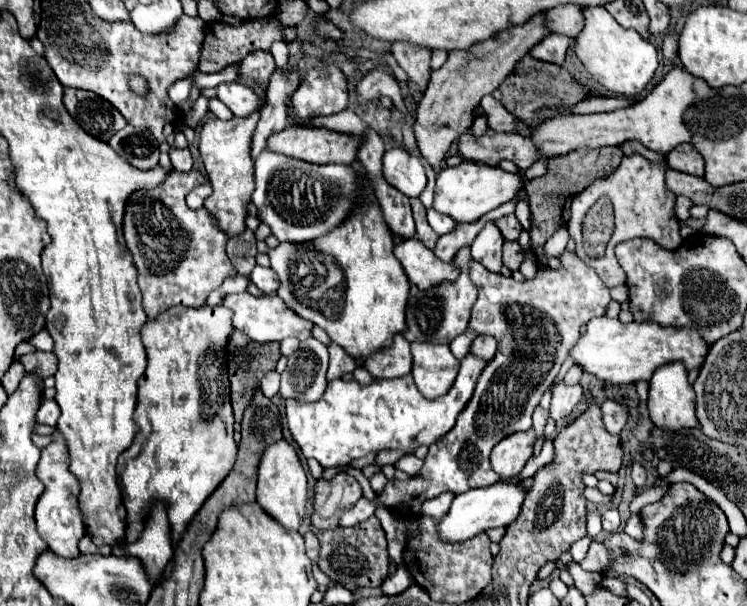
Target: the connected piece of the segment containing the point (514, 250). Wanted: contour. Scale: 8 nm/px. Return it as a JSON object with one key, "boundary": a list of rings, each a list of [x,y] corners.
{"boundary":[[[505,241],[502,250],[502,263],[512,272],[518,271],[524,260],[524,250],[517,241]]]}

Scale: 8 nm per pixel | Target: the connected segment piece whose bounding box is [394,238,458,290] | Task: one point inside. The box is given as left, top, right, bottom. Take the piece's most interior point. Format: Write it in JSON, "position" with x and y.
{"position":[422,269]}

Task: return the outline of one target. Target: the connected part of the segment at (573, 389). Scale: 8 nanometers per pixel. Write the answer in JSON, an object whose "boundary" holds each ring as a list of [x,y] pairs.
{"boundary":[[[558,382],[554,386],[554,392],[552,392],[552,404],[550,404],[550,416],[558,422],[558,420],[564,420],[570,416],[570,412],[574,410],[574,406],[582,400],[582,386],[580,384],[574,384],[574,386],[568,386],[564,382]]]}

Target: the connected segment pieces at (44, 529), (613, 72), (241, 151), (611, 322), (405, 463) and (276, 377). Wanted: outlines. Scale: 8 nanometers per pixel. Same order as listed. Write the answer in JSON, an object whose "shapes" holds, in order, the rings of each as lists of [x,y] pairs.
{"shapes":[[[[58,430],[52,434],[54,442],[42,450],[40,462],[36,466],[38,478],[44,482],[46,490],[36,506],[36,524],[40,538],[48,544],[48,548],[60,558],[78,558],[78,542],[86,534],[86,524],[82,510],[78,506],[78,480],[70,470],[66,470],[66,442],[62,442],[62,434]]],[[[602,6],[586,8],[586,26],[576,38],[576,54],[596,82],[600,82],[610,92],[622,94],[626,98],[640,96],[658,68],[656,48],[636,30],[618,26],[618,22],[614,22],[610,12]]],[[[260,110],[250,114],[248,118],[232,118],[232,120],[218,120],[210,118],[202,124],[200,130],[200,156],[204,160],[206,174],[214,192],[206,198],[204,208],[214,212],[216,222],[228,232],[228,236],[240,234],[246,218],[246,204],[250,200],[250,190],[254,190],[254,160],[250,156],[250,144],[260,120]]],[[[592,318],[578,342],[572,346],[570,356],[582,372],[594,374],[610,384],[630,384],[638,380],[650,380],[652,372],[668,362],[682,360],[688,370],[700,366],[706,356],[706,342],[694,330],[662,328],[656,322],[630,322],[624,324],[618,318]]],[[[414,454],[412,456],[402,456],[396,464],[394,464],[394,468],[396,470],[402,470],[402,472],[406,472],[406,474],[410,474],[410,476],[414,476],[414,474],[418,474],[420,470],[422,470],[422,460],[418,460]]],[[[270,372],[270,374],[266,374],[266,378],[262,378],[262,392],[266,398],[276,396],[278,386],[280,386],[280,374],[278,372]]]]}

